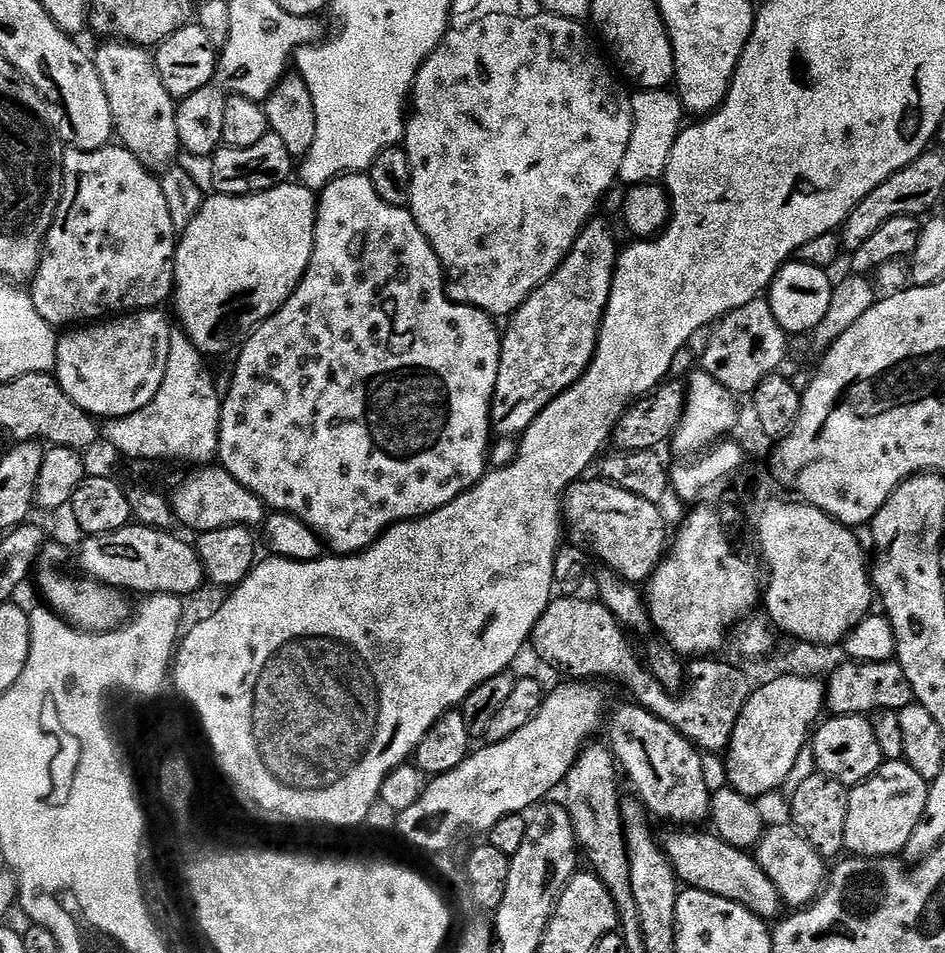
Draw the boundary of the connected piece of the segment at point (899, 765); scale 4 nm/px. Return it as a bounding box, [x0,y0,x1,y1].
[844,759,929,857]

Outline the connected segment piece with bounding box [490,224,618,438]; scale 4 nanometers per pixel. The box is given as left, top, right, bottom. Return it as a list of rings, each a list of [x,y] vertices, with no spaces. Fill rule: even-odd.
[[[606,225],[591,228],[576,239],[574,246],[568,251],[568,257],[527,296],[507,321],[508,329],[503,329],[490,421],[495,435],[497,432],[500,436],[516,438],[523,434],[532,425],[536,415],[559,392],[564,392],[575,380],[580,379],[588,363],[592,361],[592,355],[596,352],[596,340],[600,336],[600,321],[604,318],[610,298],[618,247],[616,248],[616,240]]]

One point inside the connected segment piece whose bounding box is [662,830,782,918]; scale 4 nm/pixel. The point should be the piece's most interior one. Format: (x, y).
(703, 860)

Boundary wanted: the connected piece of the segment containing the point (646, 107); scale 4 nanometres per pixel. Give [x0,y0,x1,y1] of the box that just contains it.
[619,89,683,186]

